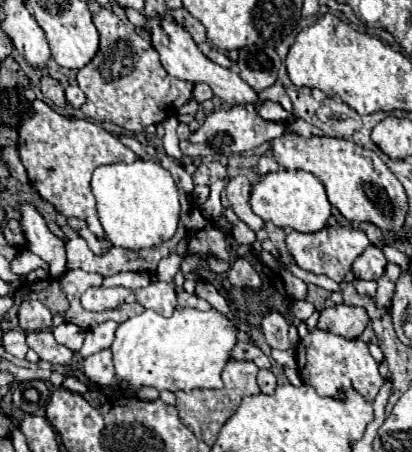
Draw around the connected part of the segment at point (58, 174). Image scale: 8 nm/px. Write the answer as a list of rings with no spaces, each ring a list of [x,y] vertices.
[[[34,101],[34,115],[26,119],[18,131],[18,151],[20,159],[28,171],[30,183],[40,193],[42,199],[54,205],[54,209],[66,219],[76,217],[88,225],[88,229],[102,239],[104,229],[98,221],[96,201],[90,191],[92,171],[100,165],[112,163],[132,163],[138,157],[124,147],[118,137],[110,135],[106,129],[92,121],[82,121],[74,117],[62,117],[52,111],[44,101]]]

